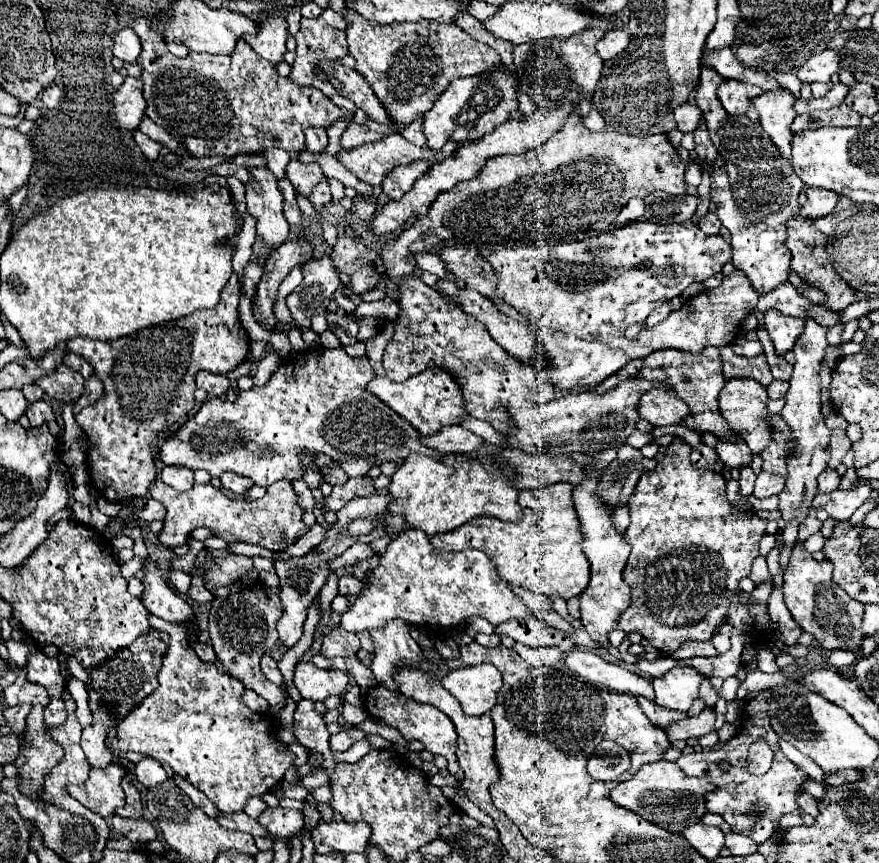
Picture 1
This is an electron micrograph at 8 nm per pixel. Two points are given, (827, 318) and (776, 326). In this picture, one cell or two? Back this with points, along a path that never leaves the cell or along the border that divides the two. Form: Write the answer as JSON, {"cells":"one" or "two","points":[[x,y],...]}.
{"cells":"two","points":[[765,315],[769,310],[775,309],[778,310],[780,313],[789,316],[795,316],[795,318],[801,318],[801,320],[805,321]]}

